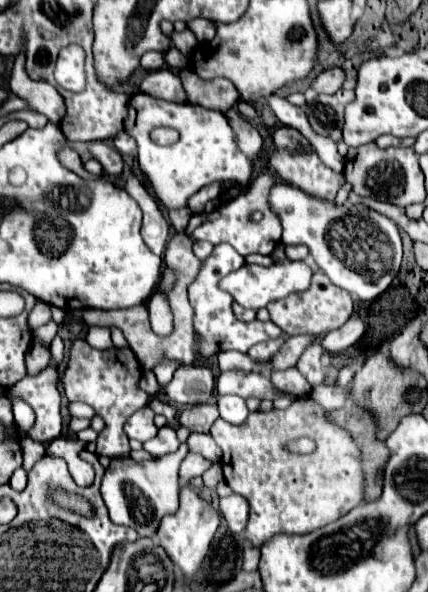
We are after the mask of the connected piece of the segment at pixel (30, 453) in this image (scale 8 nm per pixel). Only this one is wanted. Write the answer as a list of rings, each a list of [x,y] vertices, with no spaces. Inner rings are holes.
[[[29,438],[21,440],[21,450],[23,450],[23,468],[25,468],[25,470],[31,470],[31,466],[33,466],[41,456],[45,456],[45,446],[33,444]]]

